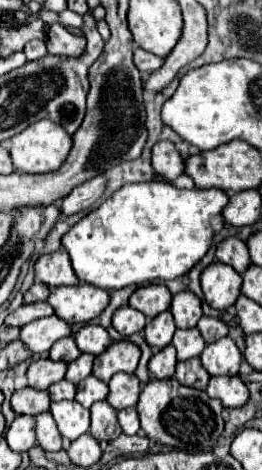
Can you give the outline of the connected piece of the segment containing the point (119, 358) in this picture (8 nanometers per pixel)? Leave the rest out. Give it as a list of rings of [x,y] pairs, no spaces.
[[[122,339],[122,341],[110,343],[108,349],[94,359],[92,375],[108,383],[114,373],[120,373],[120,371],[134,373],[138,359],[140,359],[140,347],[134,345],[132,341]]]

